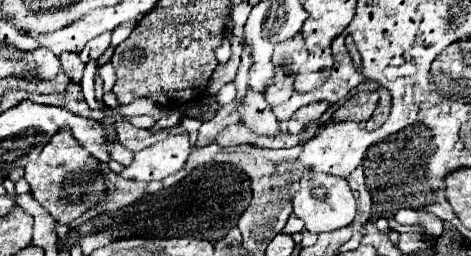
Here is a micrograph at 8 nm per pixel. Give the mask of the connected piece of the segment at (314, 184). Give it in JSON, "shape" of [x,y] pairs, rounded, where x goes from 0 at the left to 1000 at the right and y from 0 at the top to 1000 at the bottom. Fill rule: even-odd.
{"shape":[[[665,672],[635,703],[635,742],[622,766],[622,836],[648,867],[648,891],[656,906],[682,914],[741,883],[754,852],[754,828],[758,828],[758,789],[732,695]]]}

